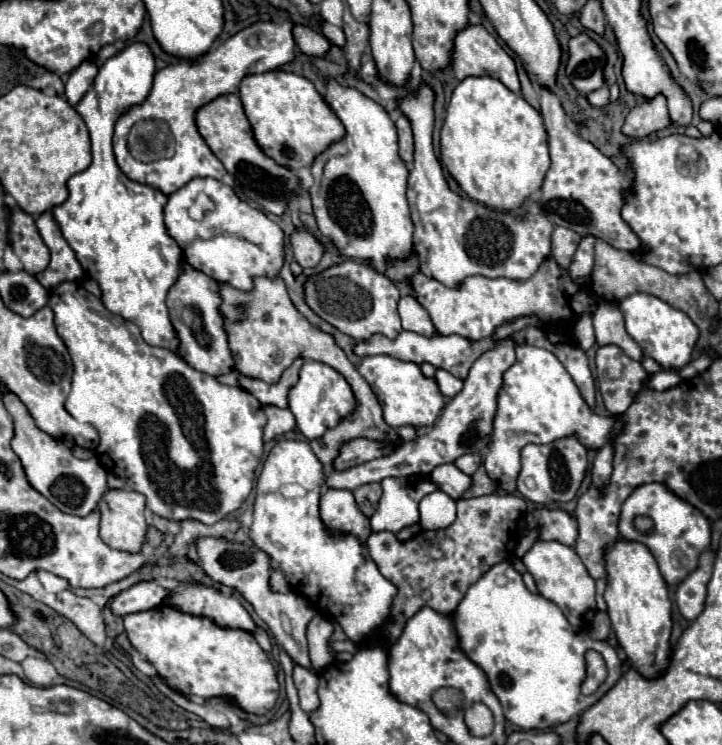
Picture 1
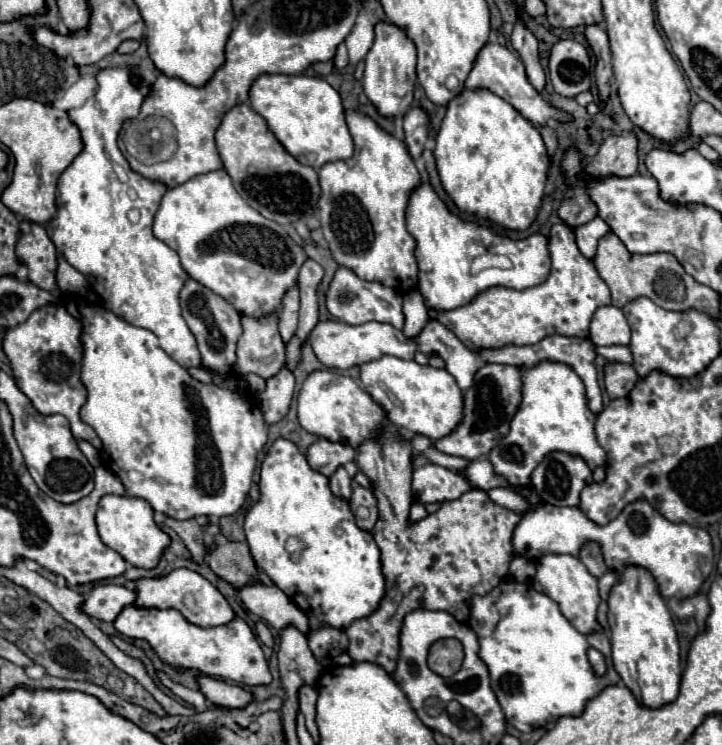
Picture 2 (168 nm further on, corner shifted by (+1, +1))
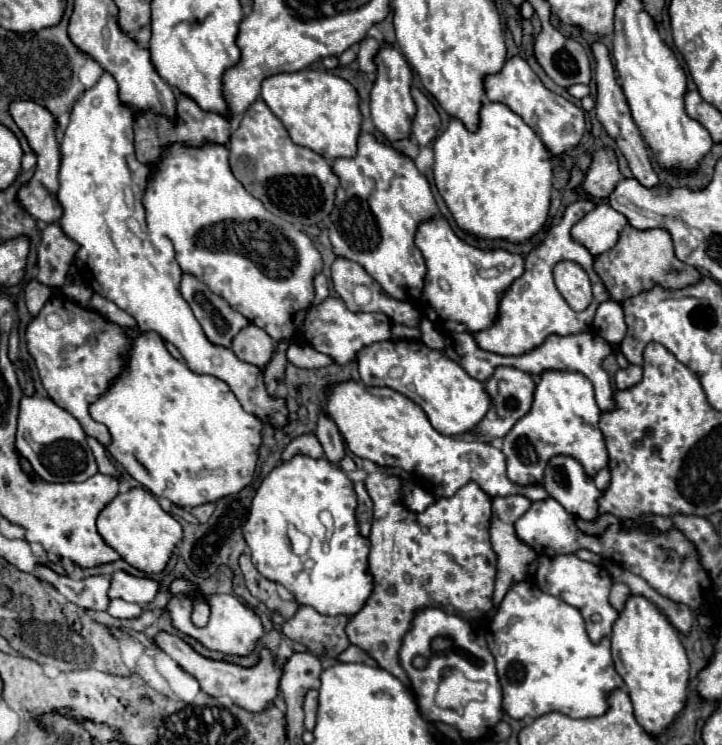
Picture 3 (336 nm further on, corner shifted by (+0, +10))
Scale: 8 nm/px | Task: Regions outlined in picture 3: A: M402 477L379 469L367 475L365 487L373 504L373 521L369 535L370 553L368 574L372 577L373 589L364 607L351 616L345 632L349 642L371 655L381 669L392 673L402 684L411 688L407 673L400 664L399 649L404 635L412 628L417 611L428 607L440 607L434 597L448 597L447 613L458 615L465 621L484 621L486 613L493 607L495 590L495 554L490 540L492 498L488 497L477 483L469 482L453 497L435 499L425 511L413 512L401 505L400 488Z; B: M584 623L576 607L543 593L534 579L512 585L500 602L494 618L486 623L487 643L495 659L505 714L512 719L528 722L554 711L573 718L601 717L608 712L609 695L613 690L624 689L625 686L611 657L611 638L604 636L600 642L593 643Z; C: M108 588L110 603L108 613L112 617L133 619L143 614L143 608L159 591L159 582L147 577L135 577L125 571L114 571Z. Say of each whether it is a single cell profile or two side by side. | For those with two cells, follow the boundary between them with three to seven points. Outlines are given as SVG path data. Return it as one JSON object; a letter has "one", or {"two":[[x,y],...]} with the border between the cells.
{"A":"one","B":"one","C":{"two":[[110,600],[119,597],[130,602],[136,602],[143,607]]}}

